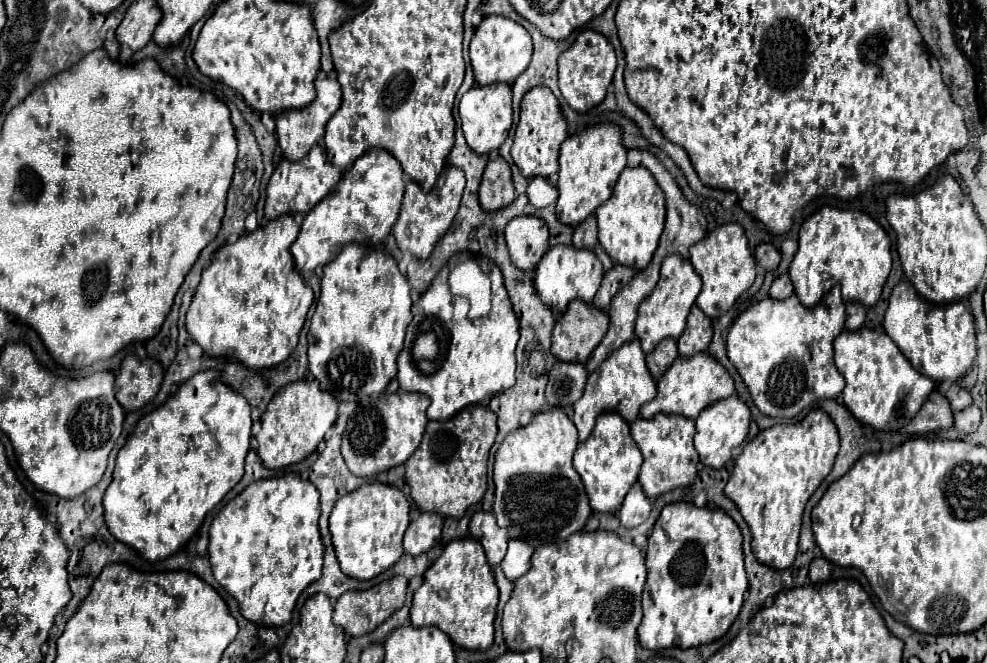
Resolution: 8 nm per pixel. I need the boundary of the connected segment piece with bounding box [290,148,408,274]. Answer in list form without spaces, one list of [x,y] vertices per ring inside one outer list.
[[[372,148],[360,156],[354,166],[344,172],[340,184],[336,184],[336,188],[302,220],[300,236],[290,246],[296,270],[300,274],[310,274],[320,266],[326,266],[350,242],[378,246],[398,220],[406,182],[408,178],[402,172],[400,162],[390,152]]]

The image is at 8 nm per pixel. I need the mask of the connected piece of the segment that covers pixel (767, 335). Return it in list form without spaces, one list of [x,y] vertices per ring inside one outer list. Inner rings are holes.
[[[840,286],[832,288],[820,304],[806,308],[800,304],[796,296],[788,300],[772,300],[764,298],[758,304],[744,310],[730,326],[730,336],[726,346],[730,348],[730,362],[742,376],[756,408],[772,418],[794,418],[806,406],[814,404],[816,400],[838,398],[844,390],[844,378],[834,364],[834,338],[844,330],[844,300],[840,296]]]

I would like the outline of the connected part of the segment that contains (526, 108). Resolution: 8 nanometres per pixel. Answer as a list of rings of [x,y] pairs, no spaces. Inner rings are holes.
[[[534,86],[528,90],[522,98],[520,104],[520,122],[514,134],[514,146],[512,146],[512,158],[516,166],[520,168],[524,178],[534,178],[534,176],[552,176],[558,172],[558,152],[560,144],[568,138],[568,124],[566,118],[560,112],[560,104],[556,96],[544,88],[544,86]]]

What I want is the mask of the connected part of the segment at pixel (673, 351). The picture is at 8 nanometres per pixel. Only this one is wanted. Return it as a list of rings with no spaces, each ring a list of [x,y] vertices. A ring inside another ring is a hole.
[[[666,338],[662,340],[654,352],[646,354],[646,366],[652,374],[654,380],[660,380],[660,376],[670,368],[670,364],[676,360],[678,356],[678,348],[676,348],[676,340],[674,338]]]

